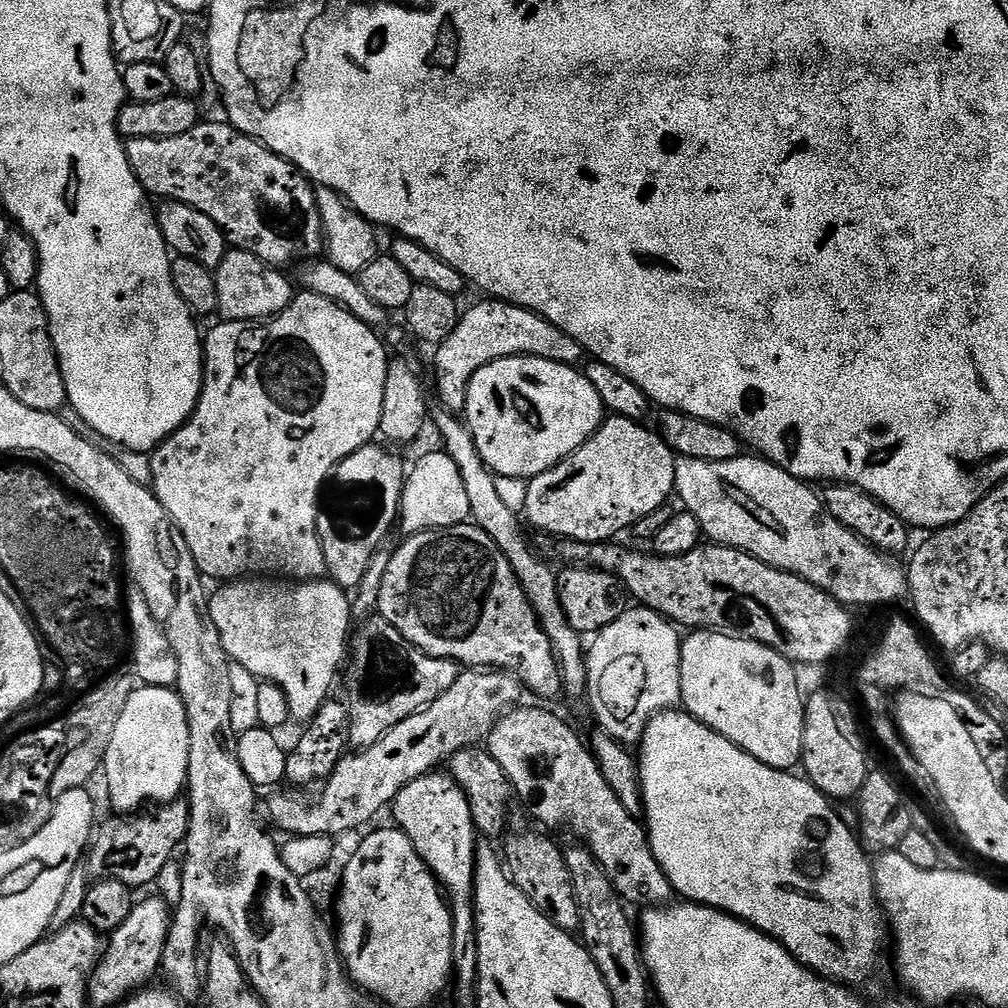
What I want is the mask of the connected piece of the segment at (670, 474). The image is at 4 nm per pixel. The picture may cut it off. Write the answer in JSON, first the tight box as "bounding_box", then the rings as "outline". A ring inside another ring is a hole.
{"bounding_box":[523,415,677,544],"outline":[[[609,415],[604,423],[600,425],[600,429],[583,444],[578,451],[570,454],[565,460],[559,460],[558,463],[550,470],[546,470],[542,474],[533,476],[528,481],[528,493],[526,494],[526,506],[523,515],[528,516],[527,523],[533,524],[536,528],[541,528],[544,532],[549,532],[552,536],[560,536],[561,541],[576,540],[579,544],[602,544],[611,541],[619,532],[624,532],[635,526],[646,514],[654,514],[654,510],[665,507],[669,503],[668,499],[673,499],[674,489],[676,486],[676,462],[677,455],[673,452],[672,447],[660,437],[659,431],[652,432],[639,420],[627,420],[621,416]]]}

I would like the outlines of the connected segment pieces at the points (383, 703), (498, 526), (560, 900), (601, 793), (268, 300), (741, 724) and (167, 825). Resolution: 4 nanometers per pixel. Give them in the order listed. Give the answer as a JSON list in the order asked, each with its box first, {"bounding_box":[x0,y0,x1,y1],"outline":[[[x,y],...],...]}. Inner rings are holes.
[{"bounding_box":[346,614,461,750],"outline":[[[377,614],[363,621],[351,637],[350,663],[346,668],[346,703],[350,714],[348,738],[351,747],[359,750],[378,742],[378,738],[398,726],[398,722],[406,722],[410,714],[430,706],[434,698],[450,690],[461,671],[461,665],[456,661],[433,658],[415,648],[383,616]]]},{"bounding_box":[436,414,588,700],"outline":[[[443,414],[436,420],[436,428],[440,431],[440,436],[444,439],[443,451],[447,452],[450,458],[454,458],[454,466],[462,474],[462,482],[466,486],[466,498],[470,498],[472,514],[471,523],[484,531],[487,536],[502,550],[506,562],[514,570],[542,630],[552,647],[552,653],[556,659],[556,665],[560,671],[560,682],[563,695],[576,700],[585,695],[588,690],[588,661],[586,659],[586,644],[581,633],[566,622],[566,610],[562,610],[562,598],[558,598],[557,573],[552,572],[552,568],[532,549],[532,544],[528,541],[528,536],[524,533],[525,525],[521,517],[514,510],[508,509],[502,503],[502,497],[498,494],[494,482],[496,476],[485,466],[484,460],[478,454],[478,446],[470,434],[467,423],[459,415]]]},{"bounding_box":[502,832,580,934],"outline":[[[520,832],[517,836],[510,836],[503,841],[502,856],[506,861],[506,871],[518,890],[522,890],[522,894],[526,894],[526,898],[530,898],[530,902],[534,902],[534,906],[538,906],[538,910],[554,922],[554,926],[573,934],[579,933],[580,907],[574,894],[572,875],[566,866],[564,848],[536,832]]]},{"bounding_box":[486,706,673,906],"outline":[[[517,706],[504,713],[496,724],[492,727],[486,741],[486,750],[494,758],[494,762],[498,762],[498,766],[502,766],[502,770],[506,774],[506,778],[512,783],[513,793],[517,797],[524,799],[524,804],[528,807],[528,812],[540,824],[545,824],[548,828],[564,828],[568,824],[568,828],[577,836],[577,841],[582,842],[583,847],[590,849],[594,854],[594,858],[598,858],[598,862],[602,866],[602,870],[606,870],[606,874],[610,878],[610,882],[615,886],[616,892],[620,899],[632,904],[644,904],[643,906],[664,906],[673,899],[672,883],[670,878],[666,878],[666,874],[662,870],[662,866],[658,864],[658,858],[654,856],[654,850],[648,841],[648,829],[637,817],[632,816],[626,810],[626,806],[622,806],[622,802],[618,802],[618,797],[614,794],[614,790],[610,790],[610,785],[606,783],[606,778],[602,778],[600,767],[596,765],[596,758],[592,755],[589,745],[580,741],[580,736],[567,724],[564,720],[559,720],[552,712],[547,712],[544,708],[524,708],[525,706]]]},{"bounding_box":[214,248,294,322],"outline":[[[232,248],[214,270],[218,290],[218,312],[224,320],[267,322],[277,316],[292,301],[294,289],[279,267],[262,262],[254,254]]]},{"bounding_box":[680,630,806,770],"outline":[[[692,630],[683,637],[680,645],[680,704],[689,716],[725,736],[743,752],[758,758],[758,762],[771,768],[792,770],[795,764],[797,767],[801,763],[804,754],[802,738],[806,703],[805,697],[800,697],[795,671],[792,661],[765,644],[719,630]]]},{"bounding_box":[86,798,188,890],"outline":[[[177,798],[167,804],[145,807],[135,814],[116,814],[113,820],[99,825],[86,852],[89,877],[97,880],[117,880],[133,890],[152,884],[172,860],[176,847],[185,843],[188,834],[188,802]]]}]

